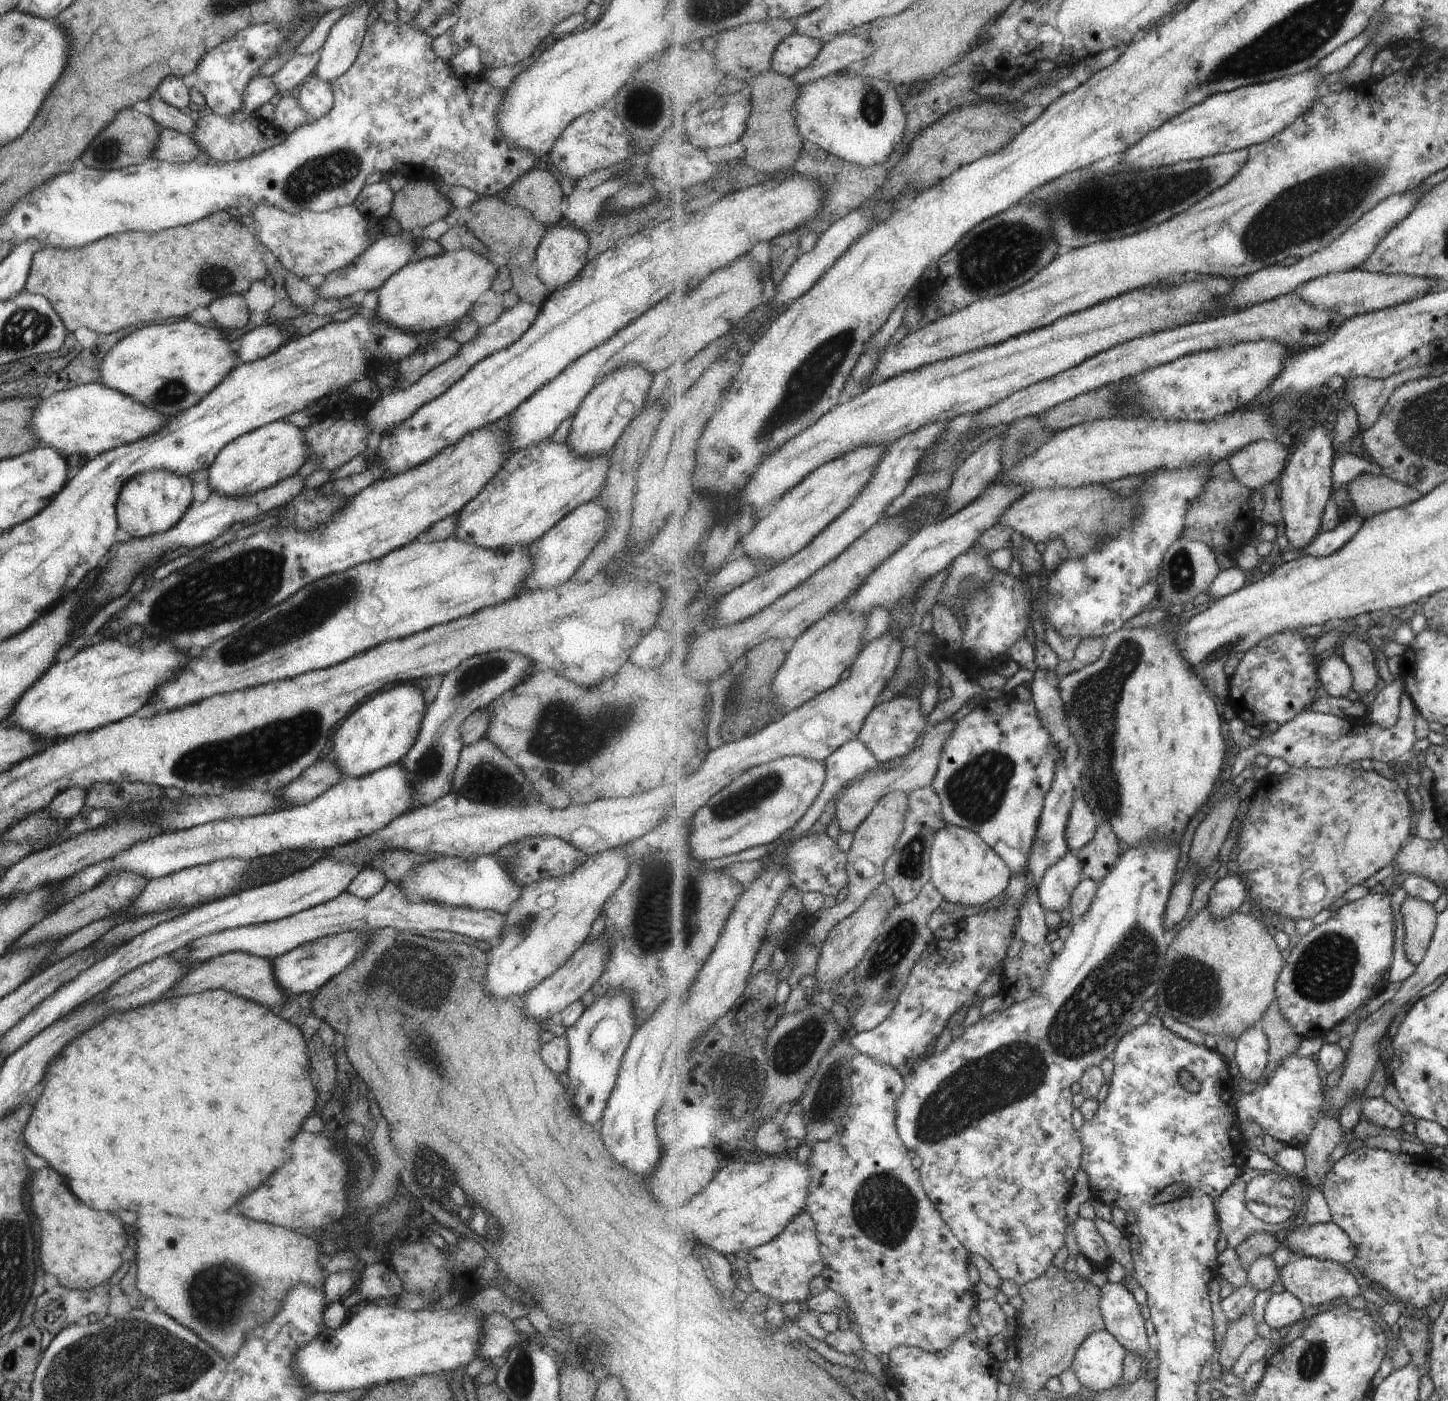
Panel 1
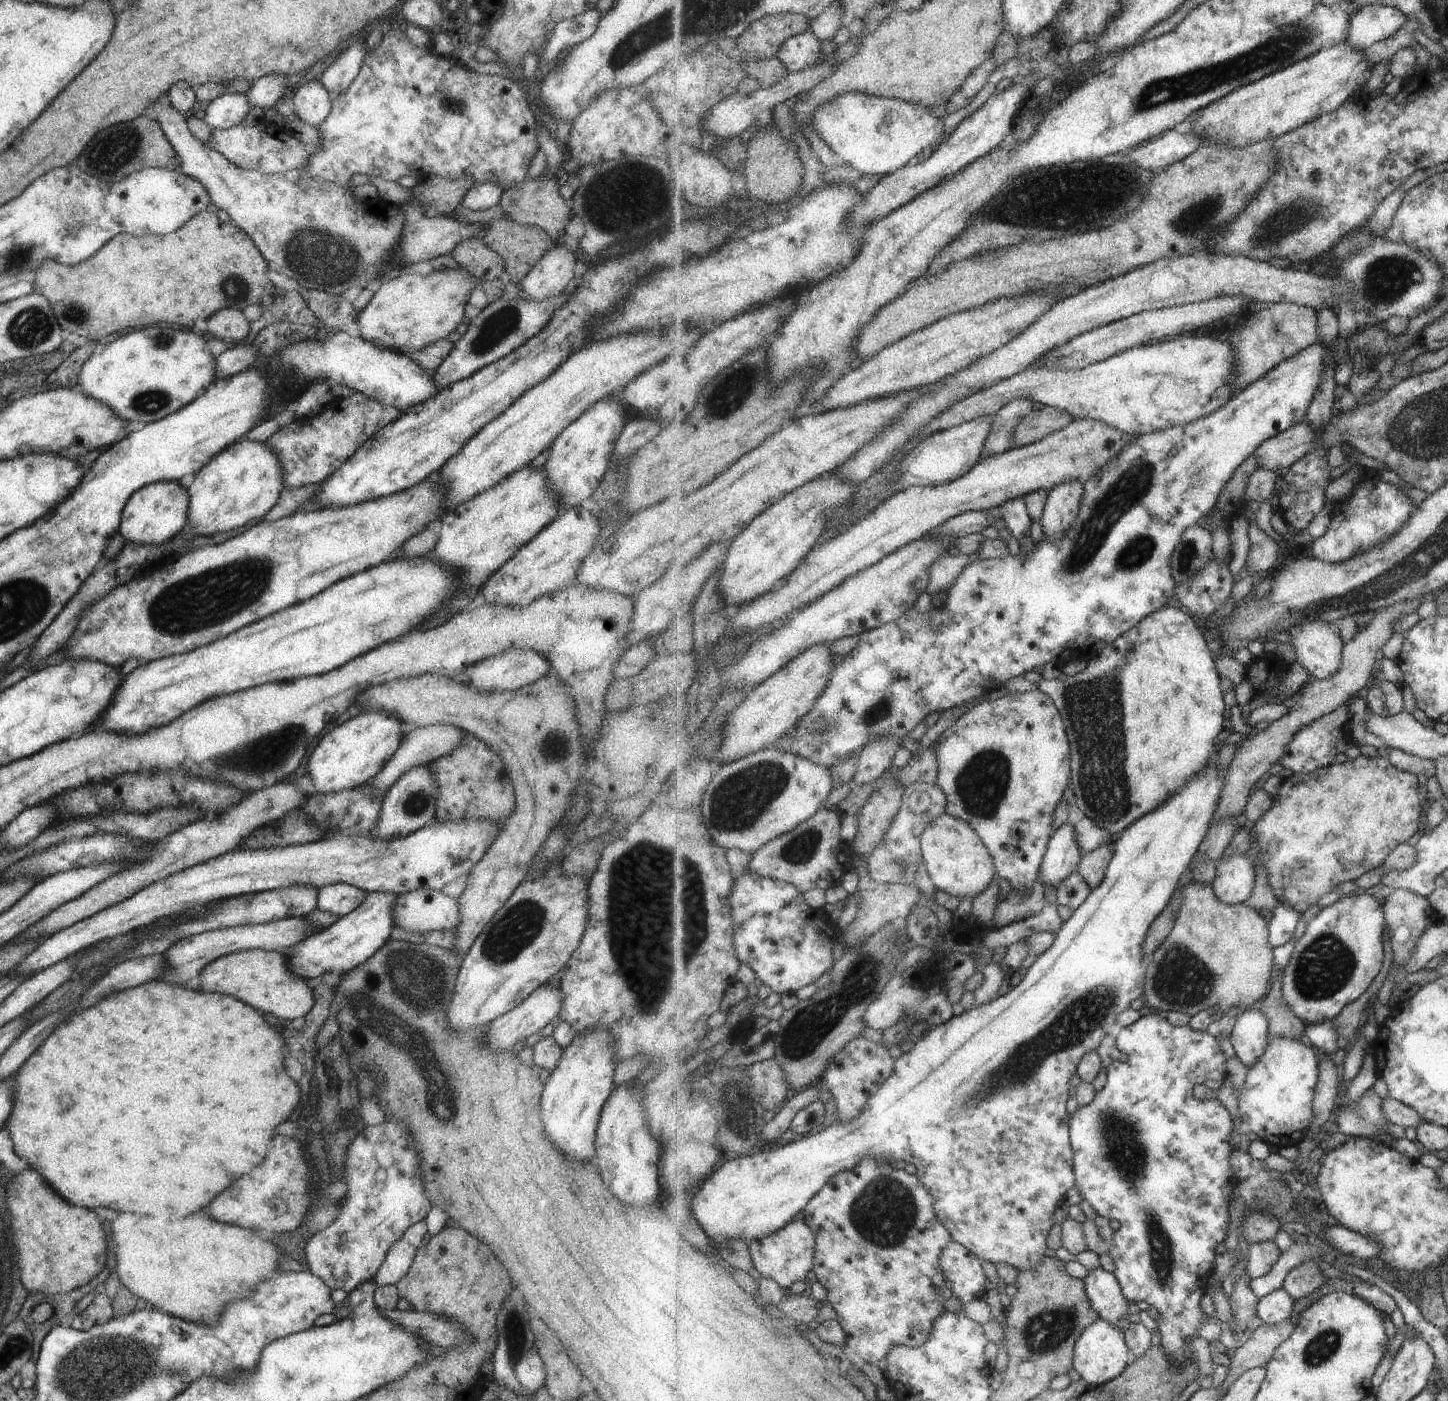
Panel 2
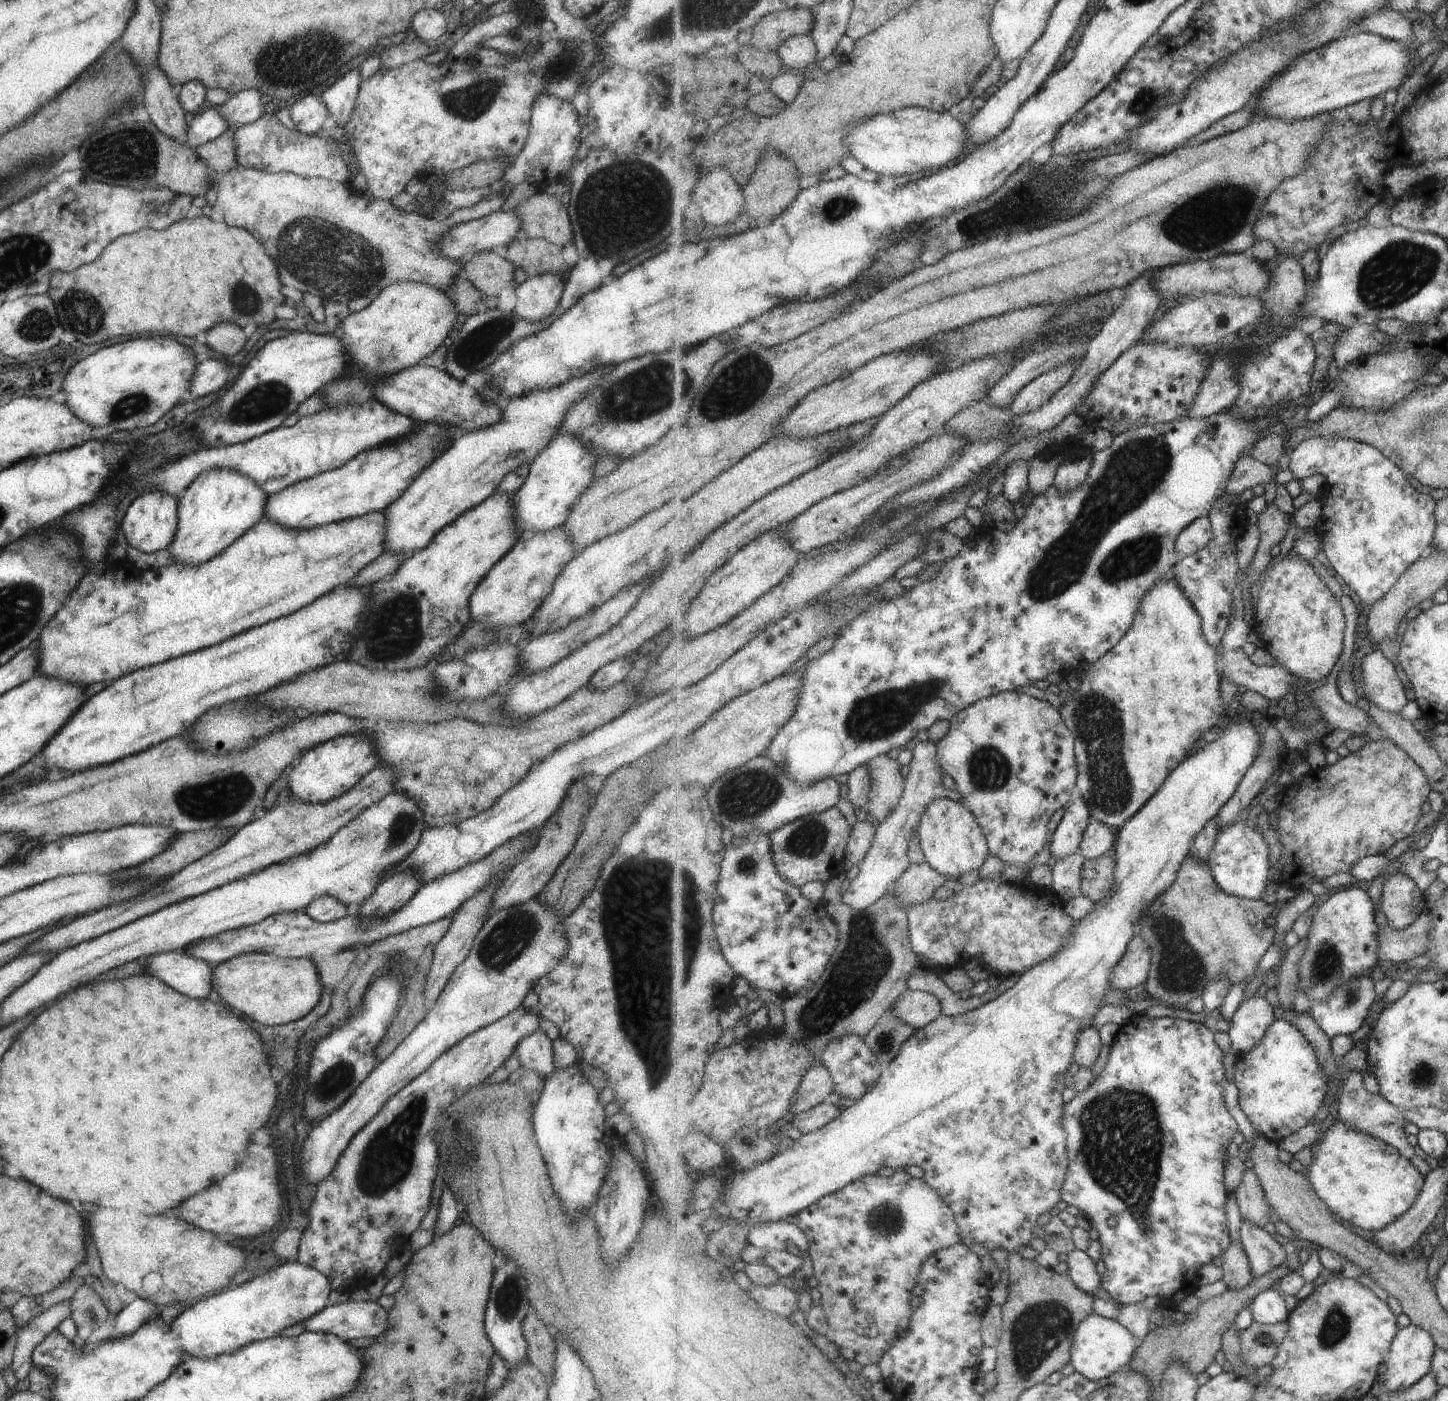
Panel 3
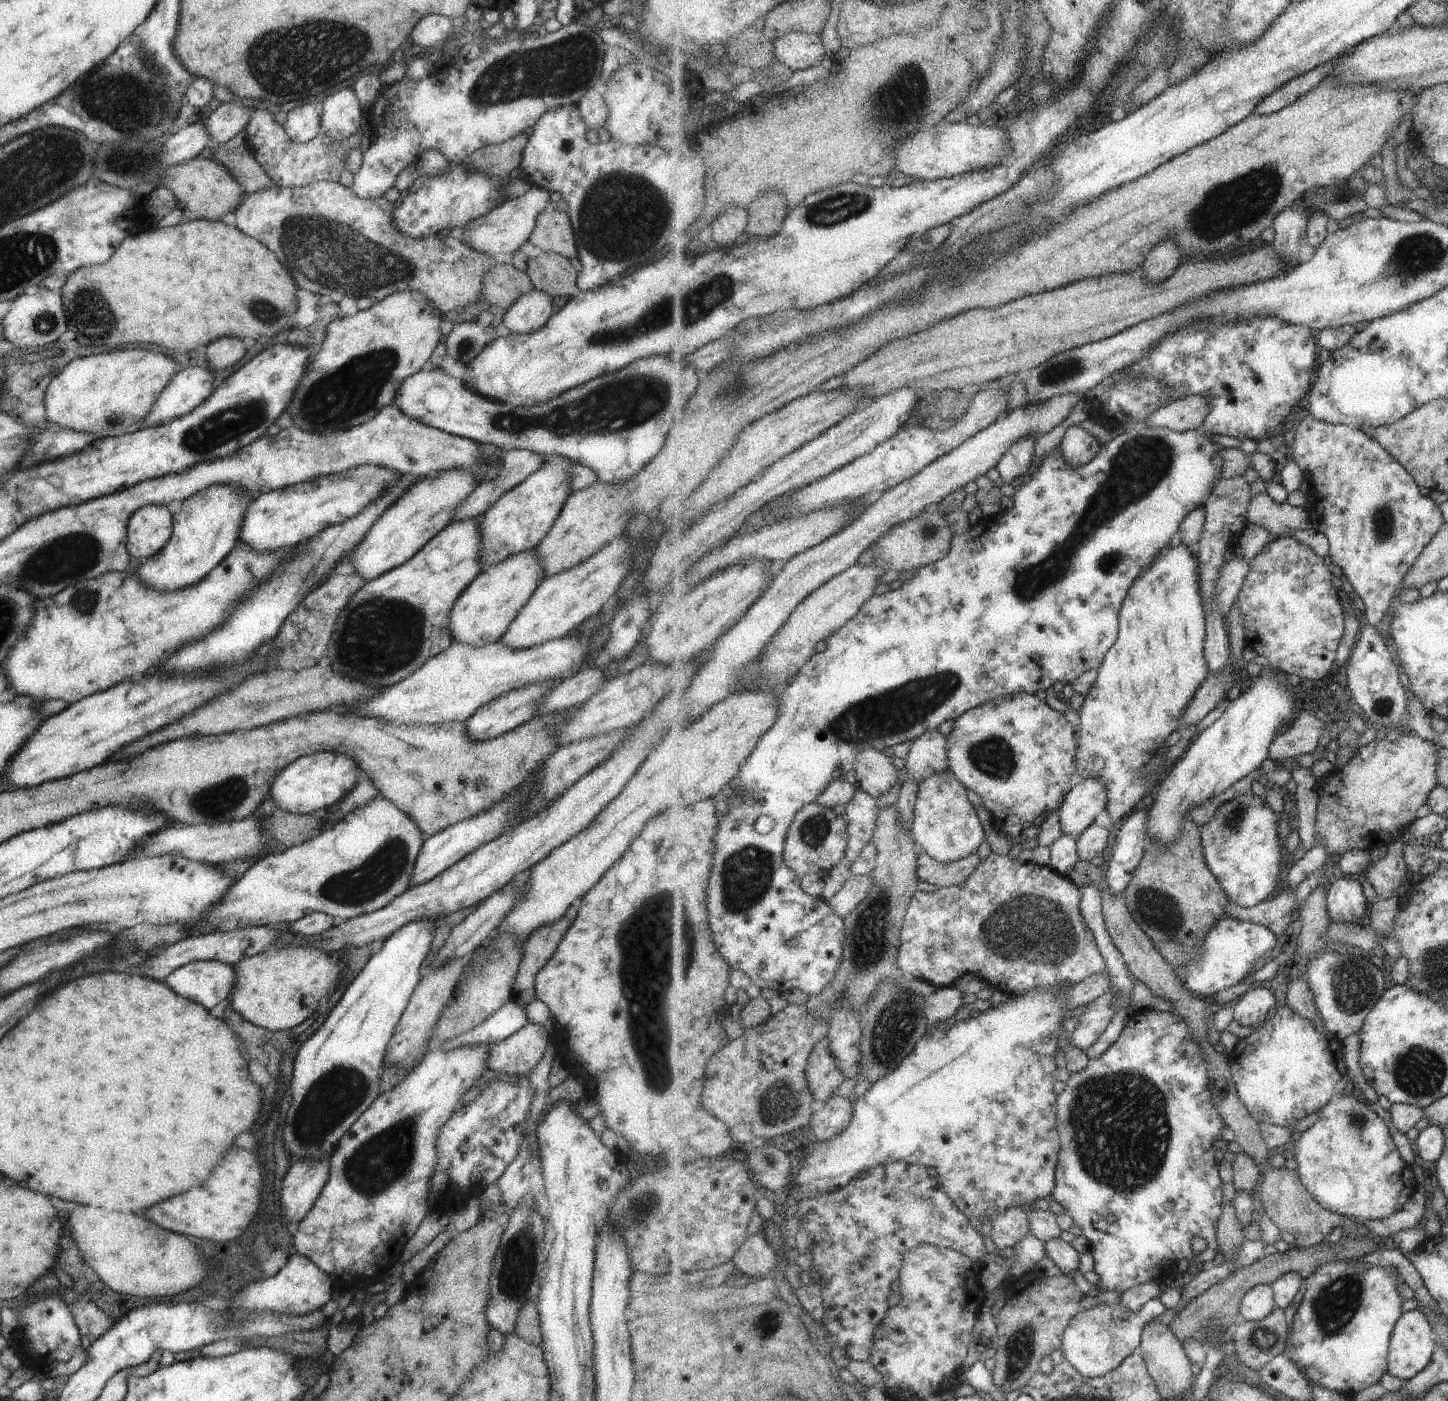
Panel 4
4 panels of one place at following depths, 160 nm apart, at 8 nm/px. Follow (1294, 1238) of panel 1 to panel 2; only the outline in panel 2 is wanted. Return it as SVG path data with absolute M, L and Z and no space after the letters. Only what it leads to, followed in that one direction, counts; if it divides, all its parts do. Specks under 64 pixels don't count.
M1338 1225L1329 1226L1325 1228L1325 1236L1329 1240L1328 1244L1346 1257L1355 1256L1366 1260L1379 1260L1380 1256L1383 1256L1381 1244L1349 1228Z

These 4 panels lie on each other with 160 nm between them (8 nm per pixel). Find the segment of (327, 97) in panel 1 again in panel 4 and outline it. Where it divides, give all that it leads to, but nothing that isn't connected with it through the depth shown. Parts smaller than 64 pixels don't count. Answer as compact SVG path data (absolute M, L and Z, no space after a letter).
M306 103L289 110L283 128L293 143L306 143L321 130L320 115L314 103Z

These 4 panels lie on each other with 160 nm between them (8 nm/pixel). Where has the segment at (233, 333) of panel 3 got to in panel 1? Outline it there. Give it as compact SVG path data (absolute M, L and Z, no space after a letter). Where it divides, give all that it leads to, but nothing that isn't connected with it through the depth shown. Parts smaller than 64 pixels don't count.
M227 294L221 298L215 298L207 310L211 314L211 322L216 324L217 328L241 328L248 321L248 308L244 298L239 294Z

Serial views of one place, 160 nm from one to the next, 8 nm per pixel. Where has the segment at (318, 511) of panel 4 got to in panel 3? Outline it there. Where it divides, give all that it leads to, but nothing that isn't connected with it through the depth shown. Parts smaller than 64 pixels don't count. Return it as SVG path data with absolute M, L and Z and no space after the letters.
M418 424L415 432L395 444L383 444L363 450L335 470L301 479L269 495L262 519L275 522L275 526L285 526L287 530L309 530L323 524L385 511L411 484L411 480L439 455L439 450L447 449L450 446L449 440L453 441L457 435L455 429L443 424Z

